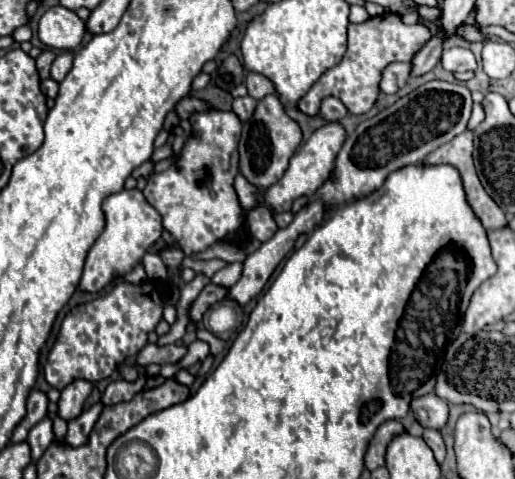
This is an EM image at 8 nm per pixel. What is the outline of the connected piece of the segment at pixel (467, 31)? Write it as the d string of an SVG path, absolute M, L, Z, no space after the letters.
M464 22L464 24L458 28L456 34L462 36L462 38L466 38L466 40L470 40L470 42L476 42L476 40L482 40L482 38L484 38L484 34L478 30L478 26L476 26L476 24L468 24L468 22Z

